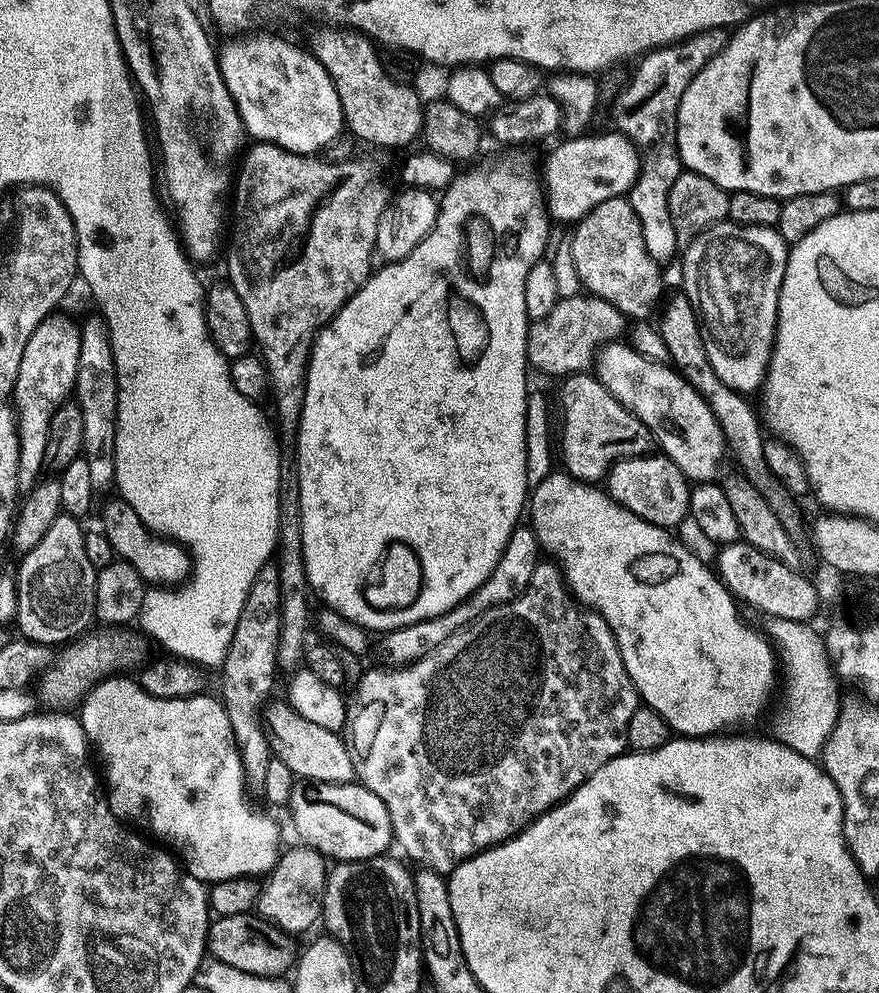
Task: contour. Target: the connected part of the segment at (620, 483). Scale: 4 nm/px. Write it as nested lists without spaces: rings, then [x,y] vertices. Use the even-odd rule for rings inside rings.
[[[645,454],[632,456],[628,460],[620,460],[608,469],[606,477],[606,491],[616,503],[626,510],[633,512],[646,522],[650,522],[659,528],[675,529],[682,522],[682,518],[688,515],[688,498],[690,495],[690,482],[678,470],[676,463],[669,456],[663,454]]]

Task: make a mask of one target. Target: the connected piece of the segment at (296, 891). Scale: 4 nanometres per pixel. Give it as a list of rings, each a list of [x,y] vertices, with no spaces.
[[[307,846],[299,847],[285,847],[277,855],[271,872],[267,873],[265,880],[268,881],[263,881],[258,892],[259,919],[269,925],[277,924],[280,927],[277,929],[284,934],[308,932],[318,924],[322,916],[324,885],[328,882],[330,871],[329,865],[324,865],[327,864],[326,857],[319,850]]]

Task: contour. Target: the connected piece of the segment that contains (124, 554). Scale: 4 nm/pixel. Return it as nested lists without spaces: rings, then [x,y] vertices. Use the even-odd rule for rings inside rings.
[[[105,503],[102,512],[104,513],[102,531],[110,542],[113,553],[123,563],[129,564],[144,580],[145,585],[176,586],[189,579],[189,553],[181,545],[151,532],[142,522],[142,518],[138,518],[138,514],[134,514],[134,510],[130,505],[109,506]]]

